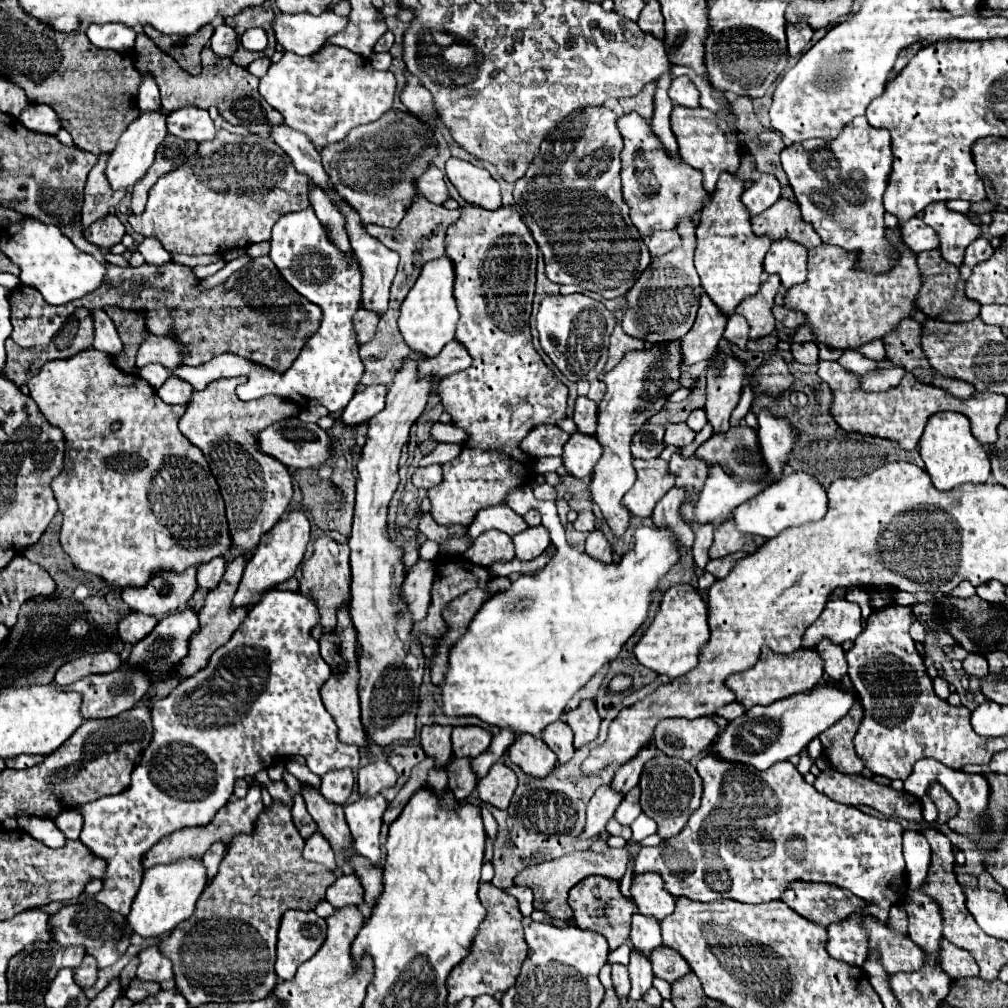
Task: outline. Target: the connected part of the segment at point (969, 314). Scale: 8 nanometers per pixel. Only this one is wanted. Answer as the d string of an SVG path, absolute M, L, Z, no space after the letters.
M928 250L918 254L918 266L924 278L924 284L920 288L920 294L916 298L918 310L928 314L930 318L944 320L944 322L968 322L980 314L980 306L976 302L968 302L964 298L964 278L958 272L958 266L952 266L950 262L944 262L940 250Z

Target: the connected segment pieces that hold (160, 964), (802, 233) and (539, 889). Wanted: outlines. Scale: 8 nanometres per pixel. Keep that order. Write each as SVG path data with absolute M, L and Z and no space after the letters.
M150 946L146 950L140 952L140 964L138 964L138 970L136 970L136 978L140 978L142 982L158 982L158 984L164 984L164 982L170 982L172 980L172 964L170 960L166 960L158 946Z
M778 198L772 208L752 218L752 230L754 234L766 234L772 240L788 236L790 240L800 242L806 248L820 244L820 236L816 234L816 230L812 230L812 224L800 218L800 206L788 198Z
M610 848L606 854L596 854L592 850L586 852L570 852L566 856L536 864L536 866L528 866L526 870L522 870L516 878L514 884L518 886L528 886L534 892L534 908L544 912L546 916L554 918L554 920L572 920L572 910L566 902L568 898L568 890L584 880L586 876L592 874L600 874L600 876L608 876L614 880L620 880L626 872L626 862L628 862L628 852L624 848Z

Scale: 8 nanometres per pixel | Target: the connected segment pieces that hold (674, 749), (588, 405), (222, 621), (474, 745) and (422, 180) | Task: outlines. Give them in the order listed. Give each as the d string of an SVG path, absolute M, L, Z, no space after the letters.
M668 718L656 726L654 742L668 756L694 760L714 742L718 732L712 718Z
M580 396L576 400L574 422L580 432L584 432L584 434L596 432L596 406L598 406L598 402L592 402L588 396Z
M244 554L244 558L234 558L232 562L228 562L226 574L224 574L222 582L218 584L218 588L214 588L214 590L208 592L206 604L198 612L198 616L200 616L200 630L192 636L192 640L190 640L190 652L182 660L182 664L178 666L178 672L180 674L194 676L198 670L202 670L206 666L208 658L212 656L212 652L216 648L224 646L232 638L232 634L236 632L236 628L244 622L244 618L248 614L248 608L246 606L240 606L240 610L232 610L232 594L236 594L236 586L240 584L240 578L242 578L244 566L248 564L248 558L250 558L250 554Z
M456 726L452 732L452 752L456 758L472 756L476 758L484 750L488 750L492 734L482 726Z
M430 166L418 180L416 180L416 186L418 186L418 194L426 196L430 202L434 204L444 204L450 196L448 196L448 188L446 188L446 182L444 182L444 174L436 168L436 166Z

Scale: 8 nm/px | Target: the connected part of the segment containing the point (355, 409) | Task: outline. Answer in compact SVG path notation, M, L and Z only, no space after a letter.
M384 384L368 386L362 392L356 392L354 398L348 402L342 414L342 422L356 426L364 424L370 416L378 414L384 408L384 398L388 394L388 388Z

